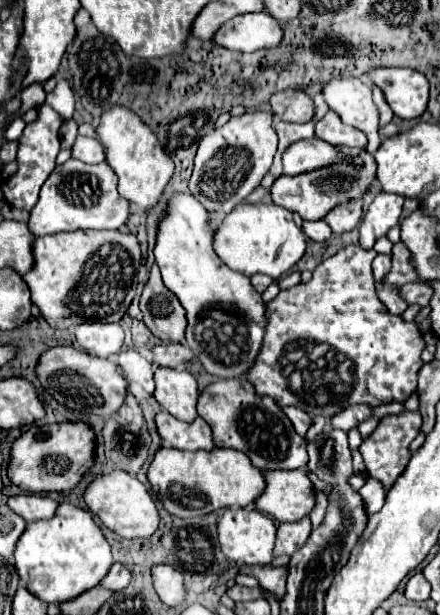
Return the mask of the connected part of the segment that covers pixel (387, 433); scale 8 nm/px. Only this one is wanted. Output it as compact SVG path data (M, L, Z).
M404 410L402 414L392 414L392 416L384 416L380 420L380 424L376 426L374 434L370 438L366 438L360 446L360 454L366 462L366 470L368 470L368 476L380 480L386 488L390 488L396 478L404 472L408 460L410 460L410 450L408 446L412 444L412 440L418 436L418 426L422 424L422 416L418 412L408 412Z

